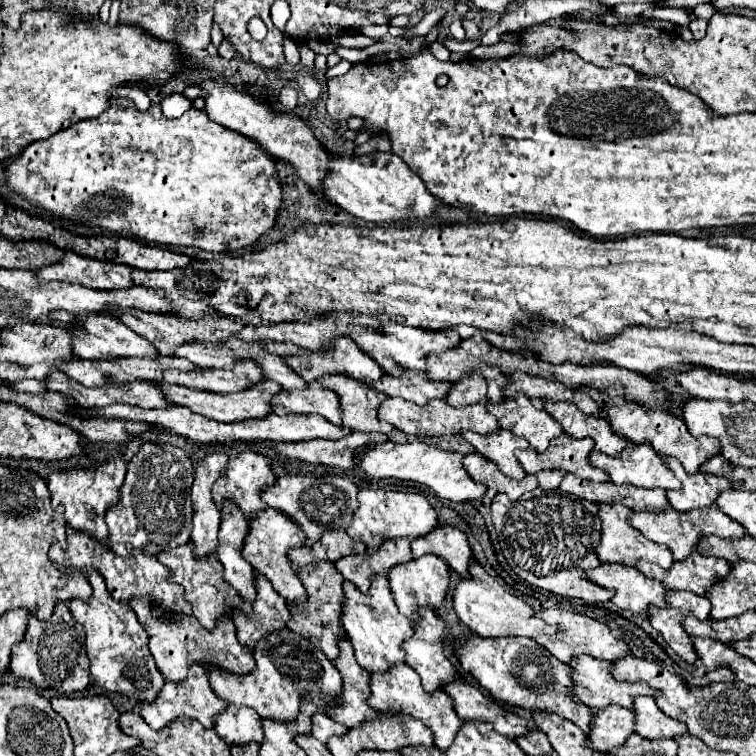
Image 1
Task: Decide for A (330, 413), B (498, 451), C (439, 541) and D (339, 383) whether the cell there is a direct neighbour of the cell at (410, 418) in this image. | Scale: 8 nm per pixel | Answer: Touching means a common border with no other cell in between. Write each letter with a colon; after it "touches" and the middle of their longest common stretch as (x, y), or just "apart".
A: apart
B: touches (477, 431)
C: apart
D: touches (385, 420)

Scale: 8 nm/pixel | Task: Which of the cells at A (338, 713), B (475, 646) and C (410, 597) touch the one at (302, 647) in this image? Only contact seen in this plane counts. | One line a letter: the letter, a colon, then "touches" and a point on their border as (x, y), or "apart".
A: touches (341, 686)
B: apart
C: apart

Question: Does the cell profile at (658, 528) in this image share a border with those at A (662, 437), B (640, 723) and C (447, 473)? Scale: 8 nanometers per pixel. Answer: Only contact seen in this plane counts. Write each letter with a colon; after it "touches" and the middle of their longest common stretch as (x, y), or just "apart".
A: apart
B: apart
C: apart

